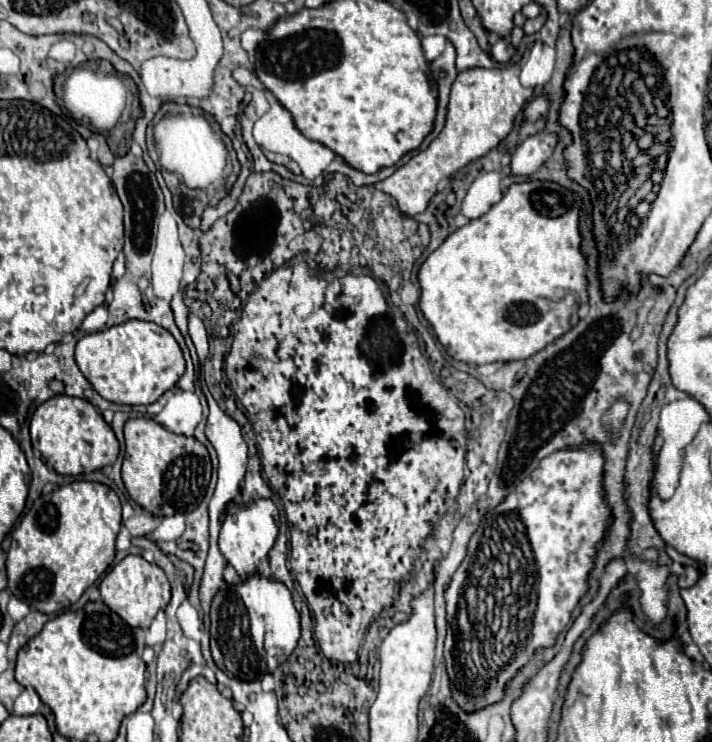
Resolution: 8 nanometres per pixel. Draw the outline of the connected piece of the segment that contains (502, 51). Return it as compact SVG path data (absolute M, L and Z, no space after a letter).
M499 40L491 48L491 58L495 58L495 62L499 64L507 64L513 58L513 54L515 54L515 48L507 40Z

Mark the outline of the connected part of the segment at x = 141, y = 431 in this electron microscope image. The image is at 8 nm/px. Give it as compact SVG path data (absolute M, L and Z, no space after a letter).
M129 418L125 422L123 482L129 496L153 516L187 514L197 508L211 480L207 448L187 436L179 436L157 424L153 418Z

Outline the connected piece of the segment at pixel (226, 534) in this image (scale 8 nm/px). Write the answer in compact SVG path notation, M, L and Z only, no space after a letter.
M255 500L247 508L229 506L219 534L219 550L225 560L235 568L237 576L245 582L247 578L261 574L259 566L269 562L269 552L275 546L279 534L279 512L271 500Z

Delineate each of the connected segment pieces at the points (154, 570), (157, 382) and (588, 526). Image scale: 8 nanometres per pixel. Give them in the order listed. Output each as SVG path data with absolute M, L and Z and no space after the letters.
M125 556L115 568L111 568L99 584L103 602L117 612L133 628L149 628L151 620L159 610L163 610L171 600L171 586L165 572L147 562L143 556Z
M127 320L119 326L111 326L101 332L83 336L75 348L75 360L83 376L93 384L93 388L109 402L119 405L137 406L157 402L167 390L171 390L185 372L185 360L179 344L171 338L171 332L147 320Z
M587 442L587 446L577 446L575 450L557 450L543 458L543 462L495 506L495 512L487 510L473 532L467 544L467 556L445 590L447 636L443 646L451 698L455 698L467 714L501 702L509 682L531 662L535 650L555 644L559 632L571 622L573 608L587 594L587 576L595 568L599 544L613 524L603 474L605 456L597 442Z

